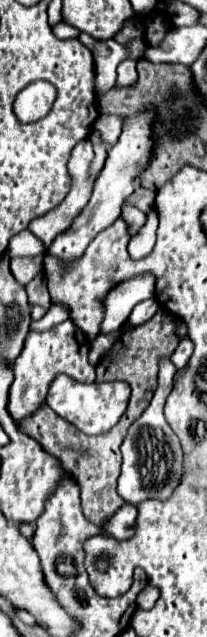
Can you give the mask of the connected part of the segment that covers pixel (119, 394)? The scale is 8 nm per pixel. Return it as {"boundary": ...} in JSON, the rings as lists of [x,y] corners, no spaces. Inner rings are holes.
{"boundary":[[[57,376],[49,388],[47,406],[85,434],[103,434],[109,432],[123,416],[129,402],[129,392],[129,384],[123,382],[81,384],[77,380],[69,380],[67,376]]]}

